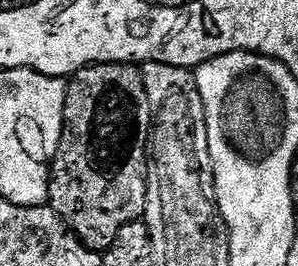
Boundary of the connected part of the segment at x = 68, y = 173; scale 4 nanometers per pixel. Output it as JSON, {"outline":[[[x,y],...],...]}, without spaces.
{"outline":[[[106,62],[87,66],[72,75],[65,92],[65,123],[61,143],[49,171],[48,205],[89,250],[112,249],[124,225],[138,221],[149,200],[151,160],[149,129],[153,126],[154,103],[147,96],[145,78],[136,65]]]}

